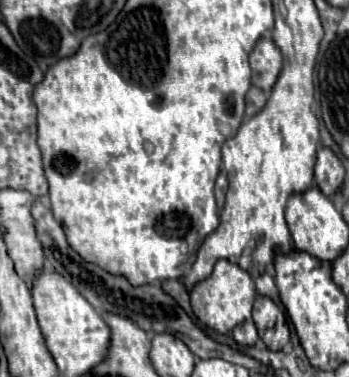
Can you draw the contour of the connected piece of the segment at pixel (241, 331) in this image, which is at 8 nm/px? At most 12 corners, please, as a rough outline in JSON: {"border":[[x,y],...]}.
{"border":[[252,320],[236,326],[232,336],[240,346],[254,346],[258,332]]}

